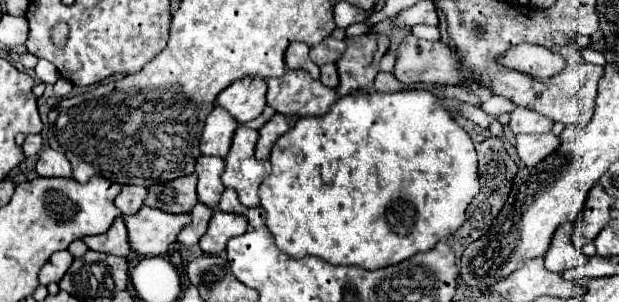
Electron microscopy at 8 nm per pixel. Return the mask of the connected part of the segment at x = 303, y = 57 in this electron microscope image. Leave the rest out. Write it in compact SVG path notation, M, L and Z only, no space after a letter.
M292 42L286 50L286 66L288 68L300 68L300 70L306 70L312 78L320 78L320 70L318 66L310 60L310 46L302 44L302 42Z

